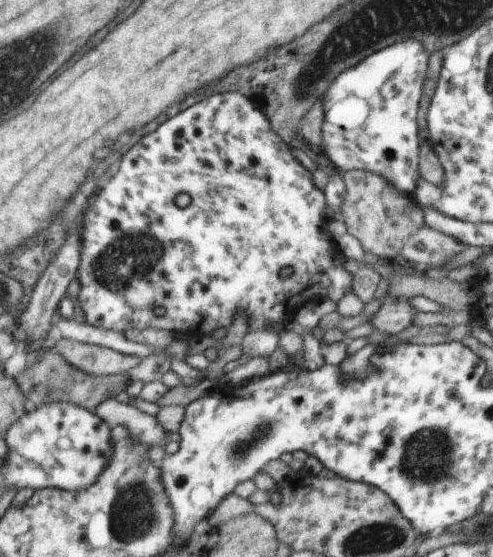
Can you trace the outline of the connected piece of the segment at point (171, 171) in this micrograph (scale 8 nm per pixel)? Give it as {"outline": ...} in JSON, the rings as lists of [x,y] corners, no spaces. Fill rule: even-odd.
{"outline":[[[234,92],[232,94],[214,94],[214,96],[210,96],[210,98],[206,98],[206,100],[202,100],[202,102],[190,106],[190,108],[186,108],[182,112],[180,111],[174,118],[170,118],[159,125],[156,130],[142,137],[134,146],[126,151],[126,154],[118,162],[110,178],[100,184],[100,192],[93,194],[87,205],[88,208],[83,212],[83,225],[81,226],[81,255],[76,276],[80,283],[80,292],[77,298],[86,315],[87,323],[95,327],[119,333],[130,332],[130,328],[169,329],[174,339],[178,341],[182,340],[189,344],[190,341],[200,341],[204,335],[212,334],[217,328],[229,328],[232,320],[238,320],[238,312],[245,310],[250,331],[268,329],[270,327],[274,328],[274,332],[280,336],[284,330],[287,330],[286,322],[290,322],[296,310],[300,306],[304,306],[306,302],[310,302],[310,300],[331,300],[338,304],[342,300],[342,297],[346,296],[351,291],[351,288],[354,288],[354,272],[350,272],[350,268],[344,267],[345,258],[342,252],[339,251],[338,246],[336,246],[336,242],[334,242],[334,232],[330,232],[331,219],[326,215],[326,208],[328,208],[326,192],[322,188],[318,188],[318,184],[314,184],[314,172],[310,172],[310,168],[306,168],[306,164],[302,164],[302,160],[298,160],[298,156],[294,156],[294,147],[288,144],[277,132],[274,132],[269,116],[266,116],[263,108],[257,102],[250,100],[250,96],[242,96],[242,94],[234,94]],[[184,193],[191,196],[191,204],[185,209],[180,209],[176,205],[176,196]],[[286,268],[292,270],[292,273],[288,277],[286,277]]]}

